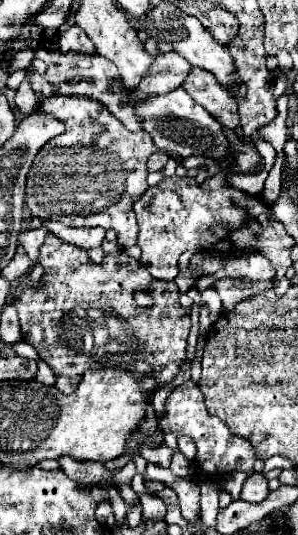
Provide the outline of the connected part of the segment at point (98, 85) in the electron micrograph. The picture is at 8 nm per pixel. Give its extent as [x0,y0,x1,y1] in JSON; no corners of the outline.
[27,49,143,131]

